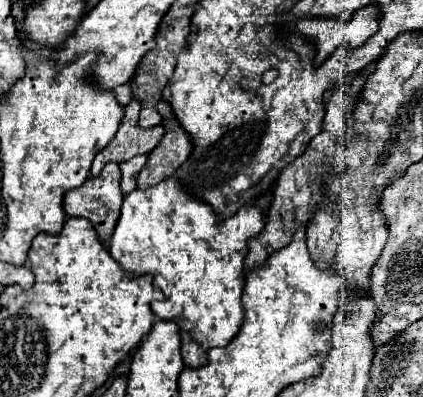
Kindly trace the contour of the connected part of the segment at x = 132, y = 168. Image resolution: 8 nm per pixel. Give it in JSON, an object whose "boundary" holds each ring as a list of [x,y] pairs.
{"boundary":[[[139,155],[139,157],[133,157],[131,161],[123,161],[119,165],[121,167],[121,193],[123,195],[131,193],[137,187],[135,181],[137,181],[137,175],[145,163],[147,163],[147,155]]]}

